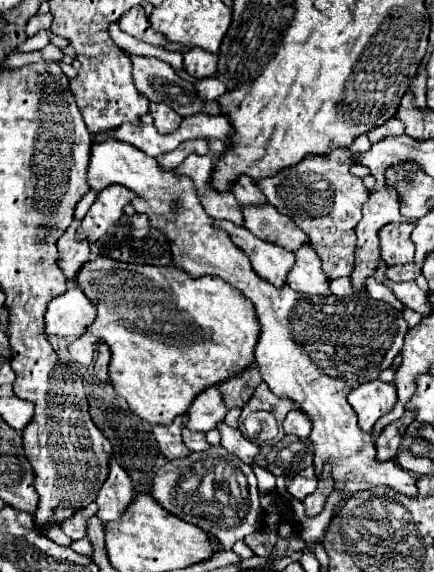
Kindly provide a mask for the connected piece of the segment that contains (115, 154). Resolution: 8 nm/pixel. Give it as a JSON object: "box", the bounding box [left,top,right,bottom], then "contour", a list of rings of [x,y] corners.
{"box":[89,139,415,515],"contour":[[[93,139],[89,155],[89,187],[101,191],[117,183],[131,189],[137,195],[131,201],[133,209],[147,215],[149,223],[163,231],[171,243],[175,267],[183,269],[191,277],[217,275],[253,301],[261,323],[261,335],[255,347],[257,367],[273,393],[291,397],[313,419],[309,441],[315,447],[315,473],[319,477],[323,467],[331,465],[335,489],[343,491],[343,501],[335,505],[333,515],[337,515],[337,511],[353,493],[377,485],[387,485],[403,495],[415,497],[415,477],[401,469],[395,461],[379,463],[375,459],[371,435],[359,429],[355,411],[347,403],[351,389],[363,385],[365,381],[377,379],[383,369],[393,365],[393,359],[401,351],[407,333],[403,313],[385,301],[371,299],[369,295],[303,297],[303,293],[295,293],[289,285],[283,289],[267,285],[267,281],[263,281],[251,269],[247,255],[233,245],[227,233],[219,229],[215,219],[211,219],[203,205],[199,205],[195,187],[191,181],[187,181],[187,177],[159,169],[155,159],[117,139]]]}

